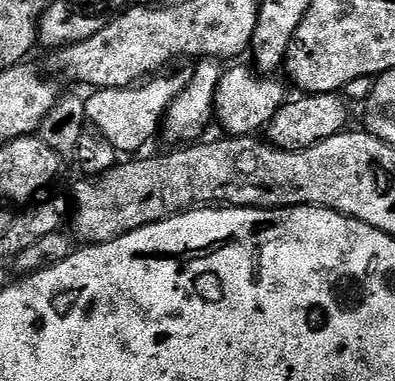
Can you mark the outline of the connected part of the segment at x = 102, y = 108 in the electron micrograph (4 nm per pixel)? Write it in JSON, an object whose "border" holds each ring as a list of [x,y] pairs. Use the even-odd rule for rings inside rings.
{"border":[[[186,70],[171,73],[160,73],[135,87],[118,89],[96,89],[87,96],[84,105],[84,118],[102,138],[113,146],[118,153],[140,153],[162,127],[162,120],[168,113],[168,106],[186,89],[190,75]],[[172,74],[173,75],[168,75]]]}

